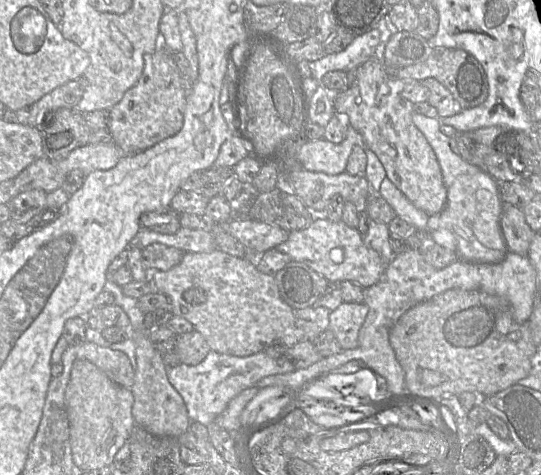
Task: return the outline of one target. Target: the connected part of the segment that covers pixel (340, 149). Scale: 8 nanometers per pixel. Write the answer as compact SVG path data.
M350 126L347 137L340 144L334 144L325 139L317 141L305 141L303 139L298 144L298 168L328 175L343 173L356 144L363 144L363 139Z

